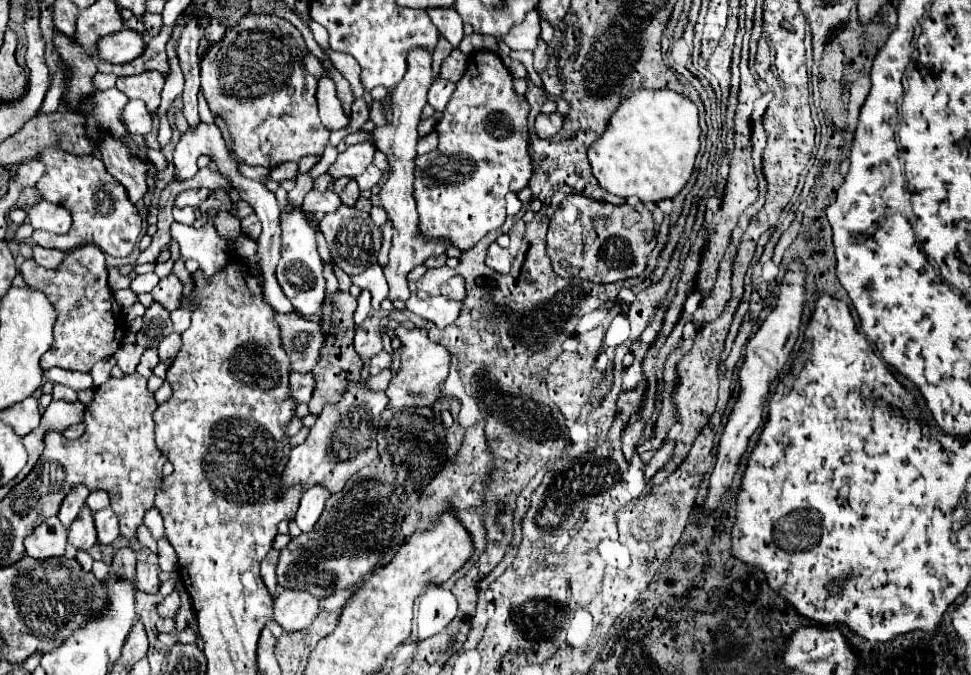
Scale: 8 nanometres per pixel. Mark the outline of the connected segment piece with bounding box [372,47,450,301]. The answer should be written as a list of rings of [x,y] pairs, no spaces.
[[[414,47],[408,53],[408,71],[406,71],[404,79],[400,81],[400,85],[396,89],[392,89],[390,123],[376,127],[372,131],[374,141],[376,141],[376,149],[386,153],[388,163],[390,163],[390,177],[386,179],[386,183],[380,189],[382,207],[386,209],[386,213],[392,221],[392,229],[394,229],[388,265],[384,267],[384,275],[388,277],[388,285],[390,285],[390,293],[388,293],[390,301],[394,301],[394,299],[406,301],[410,297],[406,275],[416,265],[422,265],[428,257],[442,255],[450,247],[450,245],[432,245],[432,241],[424,241],[424,237],[420,237],[418,221],[416,221],[416,201],[412,197],[412,191],[414,191],[414,159],[416,159],[416,143],[418,143],[416,127],[420,123],[420,113],[422,113],[422,107],[426,105],[426,93],[428,93],[432,83],[434,83],[432,53],[424,47]]]

